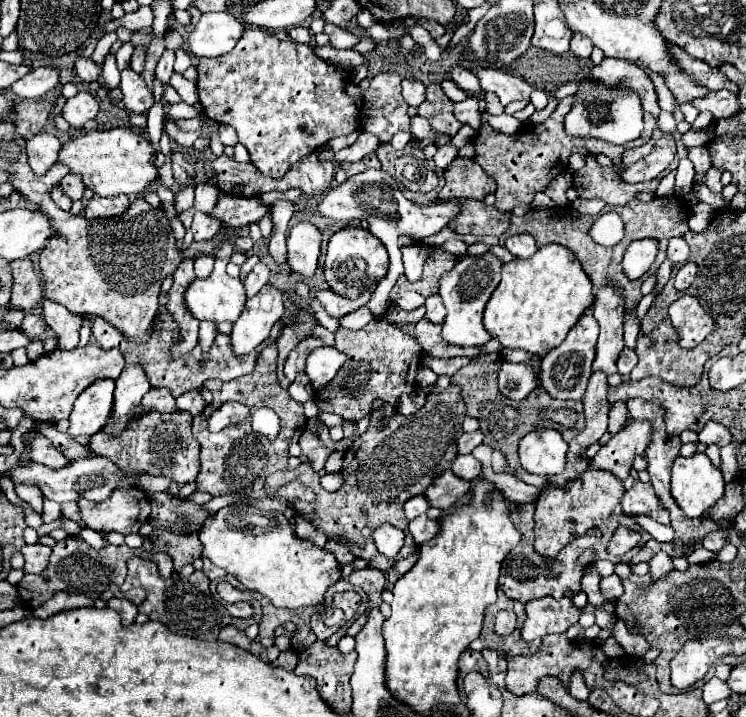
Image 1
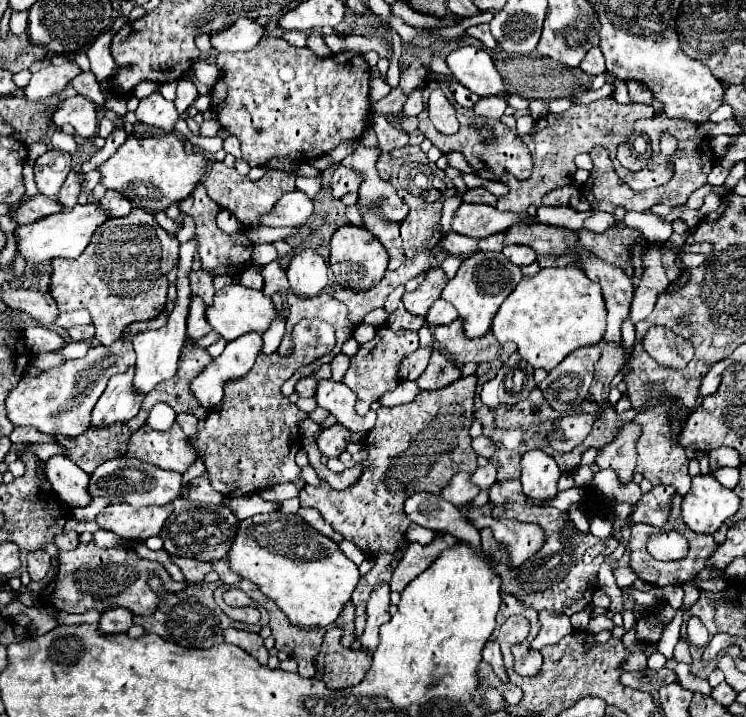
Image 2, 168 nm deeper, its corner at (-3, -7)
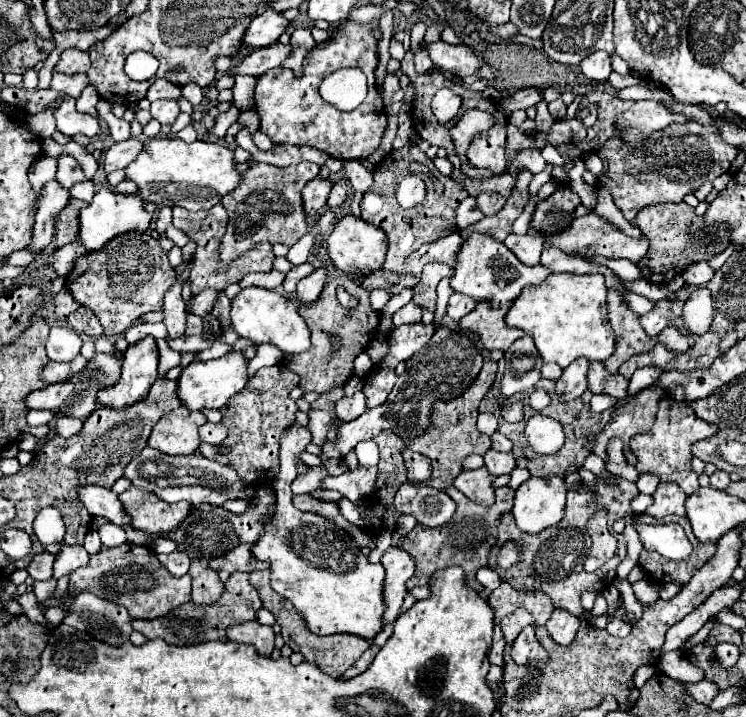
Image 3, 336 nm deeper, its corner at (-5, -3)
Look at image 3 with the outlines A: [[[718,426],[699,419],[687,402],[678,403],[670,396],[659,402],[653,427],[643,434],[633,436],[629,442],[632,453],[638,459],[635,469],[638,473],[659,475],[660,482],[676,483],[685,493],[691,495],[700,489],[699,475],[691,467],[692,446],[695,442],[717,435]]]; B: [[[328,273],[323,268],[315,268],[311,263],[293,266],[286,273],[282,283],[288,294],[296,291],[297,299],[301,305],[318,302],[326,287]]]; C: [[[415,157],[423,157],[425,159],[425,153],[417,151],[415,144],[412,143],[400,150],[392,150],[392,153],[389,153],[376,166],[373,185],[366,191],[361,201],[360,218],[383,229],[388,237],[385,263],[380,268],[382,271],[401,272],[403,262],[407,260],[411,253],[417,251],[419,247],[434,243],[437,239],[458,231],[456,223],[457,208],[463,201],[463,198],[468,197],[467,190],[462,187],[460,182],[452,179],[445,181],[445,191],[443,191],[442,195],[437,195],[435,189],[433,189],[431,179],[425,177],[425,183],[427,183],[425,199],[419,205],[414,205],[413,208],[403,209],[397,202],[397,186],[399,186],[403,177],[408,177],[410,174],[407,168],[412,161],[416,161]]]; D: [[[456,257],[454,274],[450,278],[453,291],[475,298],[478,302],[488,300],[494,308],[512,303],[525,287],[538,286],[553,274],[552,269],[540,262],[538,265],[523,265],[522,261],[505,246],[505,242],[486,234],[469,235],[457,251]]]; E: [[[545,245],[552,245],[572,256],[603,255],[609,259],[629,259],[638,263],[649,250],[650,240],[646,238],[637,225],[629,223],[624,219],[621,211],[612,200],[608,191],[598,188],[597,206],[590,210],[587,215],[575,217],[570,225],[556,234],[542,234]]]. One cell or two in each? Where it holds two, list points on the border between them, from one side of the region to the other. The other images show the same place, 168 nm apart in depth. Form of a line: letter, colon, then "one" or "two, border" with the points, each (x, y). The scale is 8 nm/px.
A: one
B: two, border (316, 268), (298, 282), (295, 287), (296, 290)
C: one
D: one
E: two, border (593, 212), (612, 222), (627, 234), (636, 236), (642, 234)

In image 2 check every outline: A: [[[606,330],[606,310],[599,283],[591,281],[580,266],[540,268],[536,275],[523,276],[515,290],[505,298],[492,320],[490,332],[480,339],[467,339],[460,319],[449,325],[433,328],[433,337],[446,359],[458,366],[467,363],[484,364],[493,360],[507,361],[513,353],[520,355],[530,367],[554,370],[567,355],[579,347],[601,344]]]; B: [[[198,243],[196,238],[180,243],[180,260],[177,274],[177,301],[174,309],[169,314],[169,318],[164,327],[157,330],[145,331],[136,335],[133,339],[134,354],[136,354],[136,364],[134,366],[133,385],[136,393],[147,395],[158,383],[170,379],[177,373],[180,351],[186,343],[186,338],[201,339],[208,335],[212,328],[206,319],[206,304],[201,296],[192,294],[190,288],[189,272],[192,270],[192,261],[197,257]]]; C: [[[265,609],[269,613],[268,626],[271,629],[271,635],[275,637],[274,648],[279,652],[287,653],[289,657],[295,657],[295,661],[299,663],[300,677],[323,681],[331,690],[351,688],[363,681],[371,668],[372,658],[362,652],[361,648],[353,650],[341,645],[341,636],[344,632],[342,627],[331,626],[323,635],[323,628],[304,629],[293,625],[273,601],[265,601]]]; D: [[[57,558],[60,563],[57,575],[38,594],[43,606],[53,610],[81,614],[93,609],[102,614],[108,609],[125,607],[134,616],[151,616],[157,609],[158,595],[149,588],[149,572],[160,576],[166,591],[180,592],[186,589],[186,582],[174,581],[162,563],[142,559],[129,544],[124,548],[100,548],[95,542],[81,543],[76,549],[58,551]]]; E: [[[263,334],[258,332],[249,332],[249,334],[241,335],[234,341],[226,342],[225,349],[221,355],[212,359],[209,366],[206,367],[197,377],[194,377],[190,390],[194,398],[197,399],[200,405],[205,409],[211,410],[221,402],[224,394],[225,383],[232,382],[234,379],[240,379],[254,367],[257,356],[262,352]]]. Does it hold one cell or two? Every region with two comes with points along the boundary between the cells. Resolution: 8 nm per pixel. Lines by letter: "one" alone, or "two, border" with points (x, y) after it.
A: two, border (491, 331), (500, 342), (511, 341), (516, 346), (517, 351)
B: two, border (192, 294), (189, 297), (185, 318), (185, 329), (188, 337)
C: two, border (324, 635), (313, 662), (316, 669), (313, 674), (314, 677)
D: one
E: one

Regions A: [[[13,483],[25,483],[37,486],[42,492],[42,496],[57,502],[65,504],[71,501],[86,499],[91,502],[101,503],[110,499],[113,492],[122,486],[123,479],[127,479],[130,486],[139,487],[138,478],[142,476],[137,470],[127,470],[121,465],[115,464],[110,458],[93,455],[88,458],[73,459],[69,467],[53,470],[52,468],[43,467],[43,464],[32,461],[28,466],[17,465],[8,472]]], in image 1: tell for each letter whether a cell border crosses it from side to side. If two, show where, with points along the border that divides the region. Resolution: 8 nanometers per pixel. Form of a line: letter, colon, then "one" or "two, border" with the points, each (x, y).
A: one

